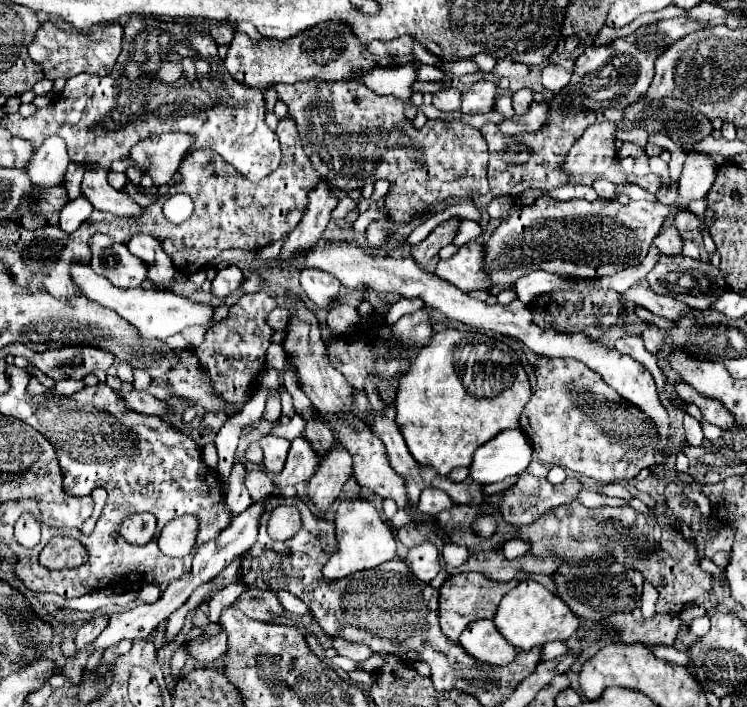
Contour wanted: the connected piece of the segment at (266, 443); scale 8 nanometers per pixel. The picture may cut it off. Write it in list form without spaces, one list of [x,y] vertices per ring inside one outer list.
[[[264,435],[260,439],[260,447],[264,451],[264,469],[268,473],[280,473],[284,463],[286,463],[286,455],[288,455],[288,447],[290,443],[286,439],[274,437],[274,435]]]

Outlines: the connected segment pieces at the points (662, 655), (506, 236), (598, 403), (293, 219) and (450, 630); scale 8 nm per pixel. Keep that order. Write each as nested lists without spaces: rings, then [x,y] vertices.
[[[646,645],[658,659],[664,659],[664,661],[670,661],[670,663],[678,663],[678,665],[684,665],[688,667],[688,655],[684,651],[678,651],[670,645]]]
[[[690,153],[684,161],[682,175],[678,179],[678,201],[674,205],[664,205],[660,201],[630,201],[626,205],[620,205],[616,201],[584,201],[584,199],[570,199],[570,201],[558,201],[552,197],[538,197],[532,205],[512,211],[492,233],[490,241],[484,245],[484,271],[492,275],[494,285],[512,285],[518,277],[542,269],[548,273],[558,275],[570,275],[570,277],[606,277],[614,275],[622,269],[638,265],[654,237],[658,235],[658,229],[664,223],[664,217],[670,217],[674,213],[688,211],[691,201],[704,199],[710,191],[716,179],[716,161],[710,155],[704,153]]]
[[[540,357],[536,361],[536,391],[522,411],[520,429],[530,439],[534,453],[542,463],[560,465],[602,483],[620,483],[622,479],[636,477],[644,467],[668,461],[668,457],[658,451],[658,439],[654,437],[656,431],[644,413],[640,413],[634,405],[628,405],[612,387],[604,383],[600,375],[576,359]]]
[[[282,118],[275,133],[282,147],[282,163],[260,183],[248,181],[214,151],[192,151],[192,155],[184,155],[180,163],[182,193],[190,195],[194,201],[192,217],[180,225],[172,225],[162,219],[162,207],[152,203],[144,207],[140,217],[112,217],[114,241],[126,245],[136,231],[148,231],[148,235],[156,235],[156,239],[160,239],[176,269],[190,275],[200,267],[210,265],[224,249],[236,247],[244,251],[258,251],[272,241],[286,237],[300,223],[308,203],[306,195],[318,183],[318,175],[312,163],[308,163],[308,155],[304,155],[304,145],[300,143],[293,119]]]
[[[474,571],[448,577],[440,589],[440,607],[438,607],[440,627],[442,627],[444,635],[450,637],[452,641],[456,641],[468,623],[472,623],[476,619],[492,619],[492,615],[496,615],[496,607],[498,607],[500,599],[518,583],[520,583],[518,579],[512,579],[506,583],[494,581],[494,579],[488,579],[482,573],[474,573]]]

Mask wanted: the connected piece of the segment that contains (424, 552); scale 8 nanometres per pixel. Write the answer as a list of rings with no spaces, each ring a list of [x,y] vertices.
[[[422,543],[420,547],[410,549],[406,563],[408,563],[410,571],[424,583],[430,583],[438,575],[438,571],[442,569],[440,567],[440,553],[432,543]]]

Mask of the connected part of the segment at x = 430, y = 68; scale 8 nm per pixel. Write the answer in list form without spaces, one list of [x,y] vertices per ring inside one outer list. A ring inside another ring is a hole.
[[[414,61],[414,65],[416,65],[416,77],[420,79],[420,81],[442,81],[446,75],[438,69],[438,67],[434,67],[434,65],[420,65],[420,61]]]

